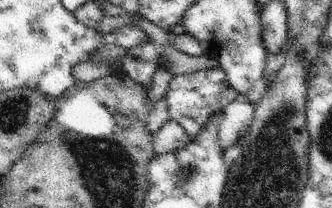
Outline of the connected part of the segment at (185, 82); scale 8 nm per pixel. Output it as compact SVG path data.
M202 69L194 73L176 75L169 83L165 99L169 117L179 123L190 138L198 137L198 133L208 125L210 117L224 112L239 93L230 85L226 72L218 69Z

